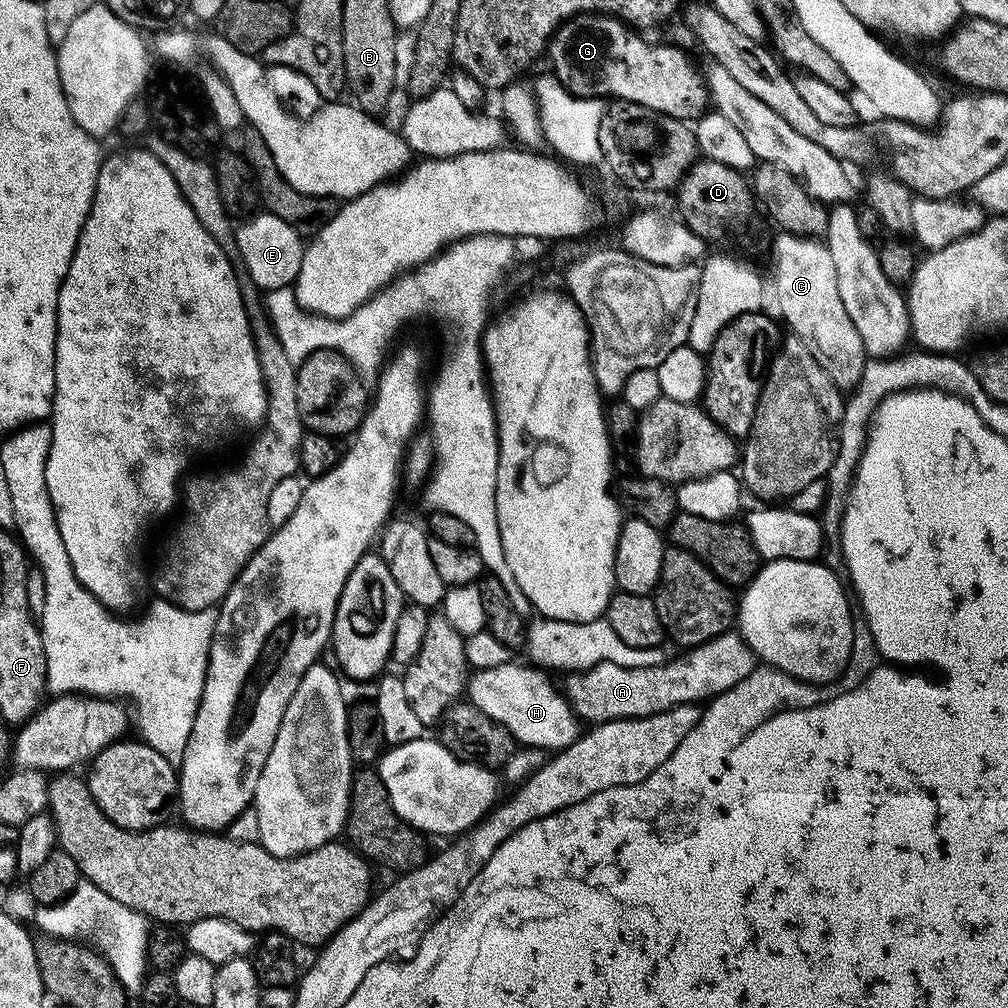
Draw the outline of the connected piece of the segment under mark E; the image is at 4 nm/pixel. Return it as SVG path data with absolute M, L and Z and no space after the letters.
M267 210L257 211L245 220L248 221L241 228L239 225L235 234L236 252L248 271L247 279L265 293L295 285L306 247L305 241L300 241L301 233L298 229L290 226L290 222L282 222L282 218Z

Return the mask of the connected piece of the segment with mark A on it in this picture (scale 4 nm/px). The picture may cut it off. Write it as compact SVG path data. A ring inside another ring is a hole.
M721 631L713 640L684 652L681 656L666 658L658 666L618 666L602 662L593 668L573 671L562 683L562 691L581 721L593 725L608 720L646 718L662 714L679 704L707 702L738 686L757 666L756 653L739 631ZM701 700L701 701L700 701ZM592 720L592 721L588 721Z

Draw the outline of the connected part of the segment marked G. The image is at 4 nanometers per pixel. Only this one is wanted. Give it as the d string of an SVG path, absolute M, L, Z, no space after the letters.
M574 16L561 24L546 56L552 59L551 71L575 96L613 96L613 101L641 104L675 120L699 120L710 108L710 93L702 72L688 61L682 49L647 44L640 36L615 16Z

